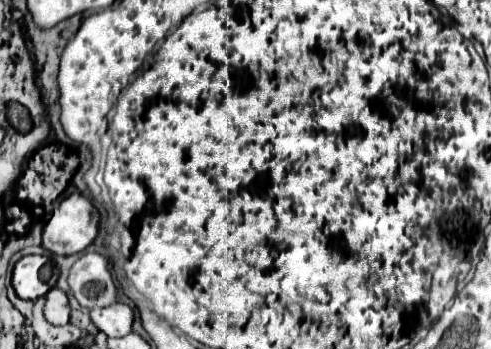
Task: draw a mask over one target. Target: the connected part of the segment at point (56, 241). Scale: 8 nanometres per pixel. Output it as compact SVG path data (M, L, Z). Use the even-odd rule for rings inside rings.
M73 194L57 204L47 220L41 246L53 254L77 254L83 252L97 236L99 212L81 194Z

